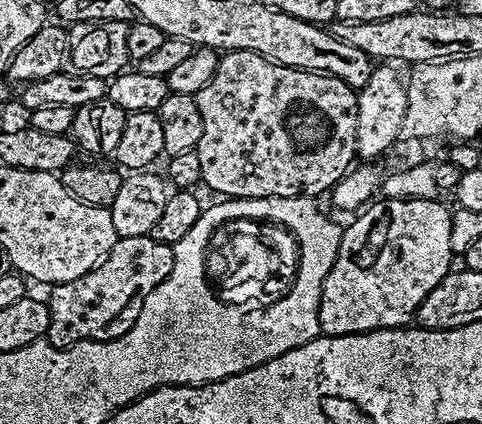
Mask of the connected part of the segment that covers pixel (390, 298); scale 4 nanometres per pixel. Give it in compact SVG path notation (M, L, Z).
M385 197L356 214L353 225L345 225L337 258L327 271L321 288L319 323L326 337L369 333L372 329L400 329L416 318L419 303L431 295L431 287L451 271L453 261L453 217L443 202L433 197Z

